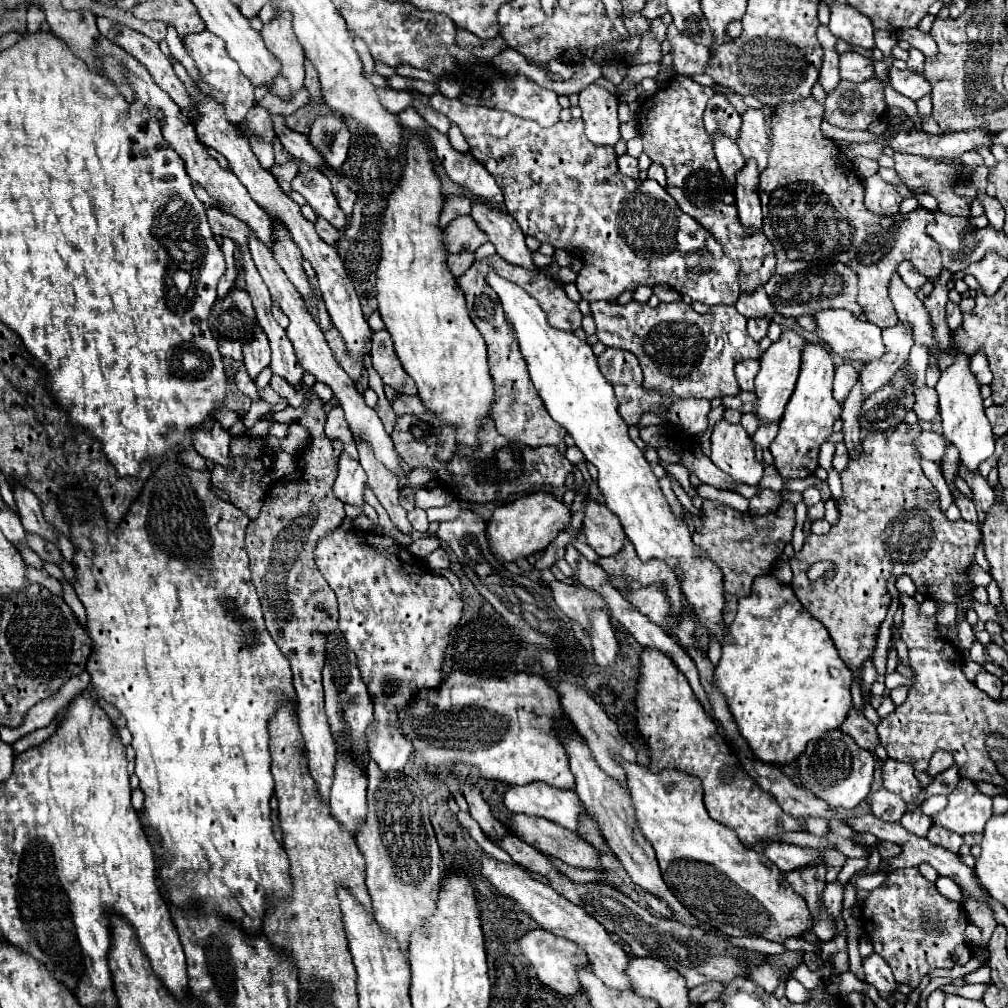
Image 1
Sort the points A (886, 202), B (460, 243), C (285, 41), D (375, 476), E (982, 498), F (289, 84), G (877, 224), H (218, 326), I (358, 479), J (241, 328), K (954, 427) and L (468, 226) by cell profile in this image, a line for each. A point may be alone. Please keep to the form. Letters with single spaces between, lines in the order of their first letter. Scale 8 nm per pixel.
A
B L
C F
D
E
G
H J
I
K

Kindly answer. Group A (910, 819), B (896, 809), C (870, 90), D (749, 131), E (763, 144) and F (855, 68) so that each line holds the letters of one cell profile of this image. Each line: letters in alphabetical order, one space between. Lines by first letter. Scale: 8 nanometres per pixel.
A
B
C
D E
F

